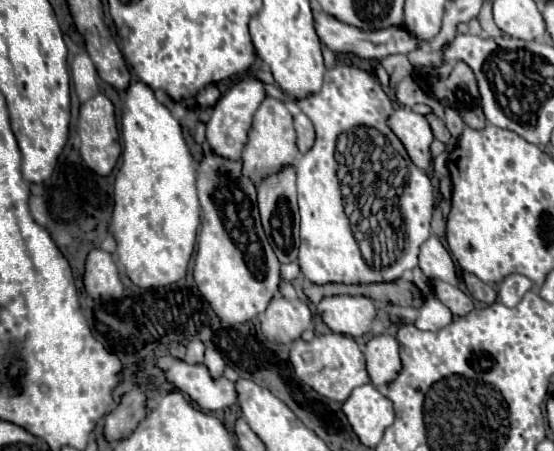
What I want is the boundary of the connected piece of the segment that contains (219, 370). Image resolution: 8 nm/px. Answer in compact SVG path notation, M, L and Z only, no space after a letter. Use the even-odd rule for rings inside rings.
M209 347L209 349L205 351L205 361L203 361L203 363L209 367L209 371L211 371L213 377L221 377L221 375L223 375L225 361L223 361L221 353L219 353L215 347Z

